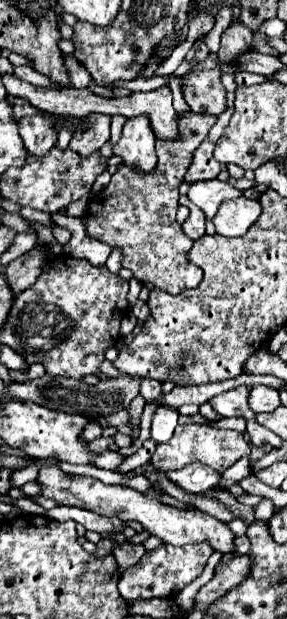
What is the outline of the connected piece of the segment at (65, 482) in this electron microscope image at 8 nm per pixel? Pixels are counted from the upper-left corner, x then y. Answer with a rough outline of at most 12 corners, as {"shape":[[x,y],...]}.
{"shape":[[39,468],[41,496],[101,516],[135,520],[165,544],[211,542],[233,532],[201,510],[179,510],[129,486]]}

